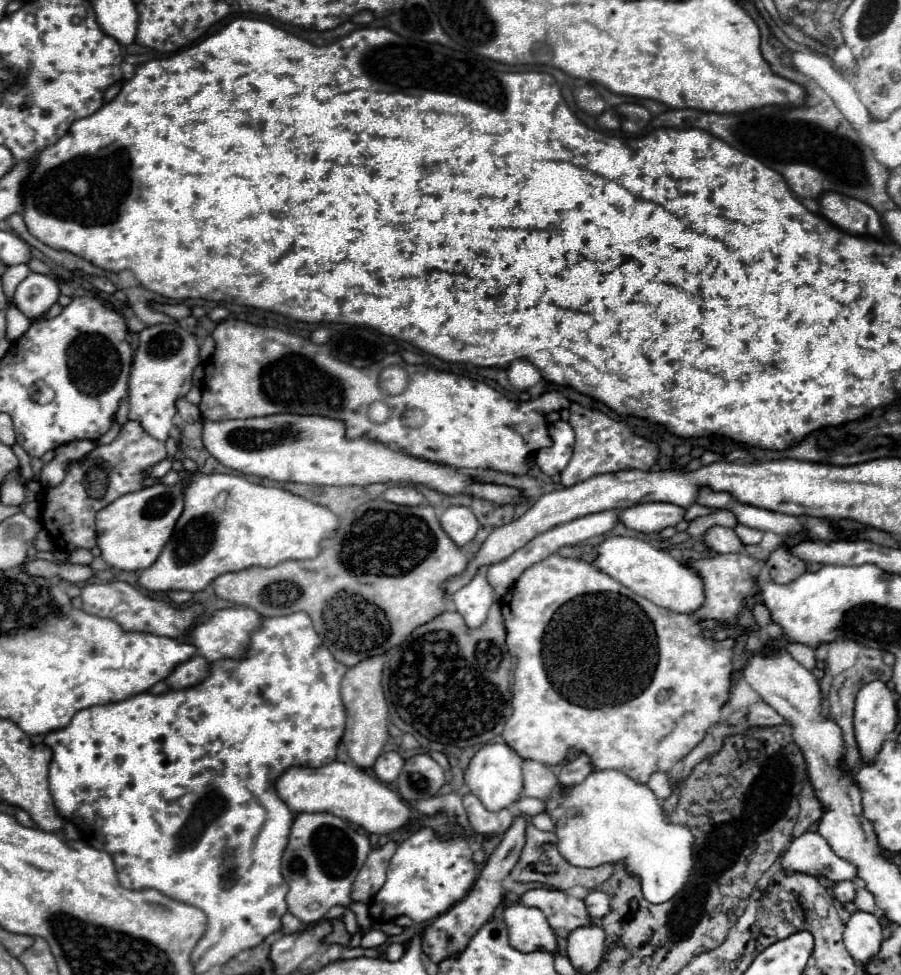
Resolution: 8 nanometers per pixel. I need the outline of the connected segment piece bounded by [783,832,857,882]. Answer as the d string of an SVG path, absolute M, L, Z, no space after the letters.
M807 832L795 838L783 856L783 866L787 870L807 872L813 876L825 874L833 882L857 878L857 868L839 858L817 832Z

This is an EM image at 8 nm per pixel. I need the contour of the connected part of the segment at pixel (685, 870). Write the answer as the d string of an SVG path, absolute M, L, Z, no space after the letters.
M595 770L581 784L565 788L557 784L545 800L545 812L555 824L561 856L581 868L605 862L625 864L641 880L643 896L659 904L675 896L693 872L693 836L689 828L667 824L661 800L645 786L617 770Z

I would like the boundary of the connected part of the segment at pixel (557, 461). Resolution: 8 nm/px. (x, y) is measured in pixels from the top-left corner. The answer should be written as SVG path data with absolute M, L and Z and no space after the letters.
M559 420L559 422L549 426L549 434L551 434L553 446L551 448L541 448L535 454L535 464L547 476L553 476L553 474L559 474L567 466L567 462L571 460L575 444L575 433L567 422Z

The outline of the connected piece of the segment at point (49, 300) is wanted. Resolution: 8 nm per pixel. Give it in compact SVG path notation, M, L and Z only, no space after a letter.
M29 272L29 276L17 286L13 302L29 320L35 320L47 314L47 310L57 302L59 294L61 290L55 278Z

